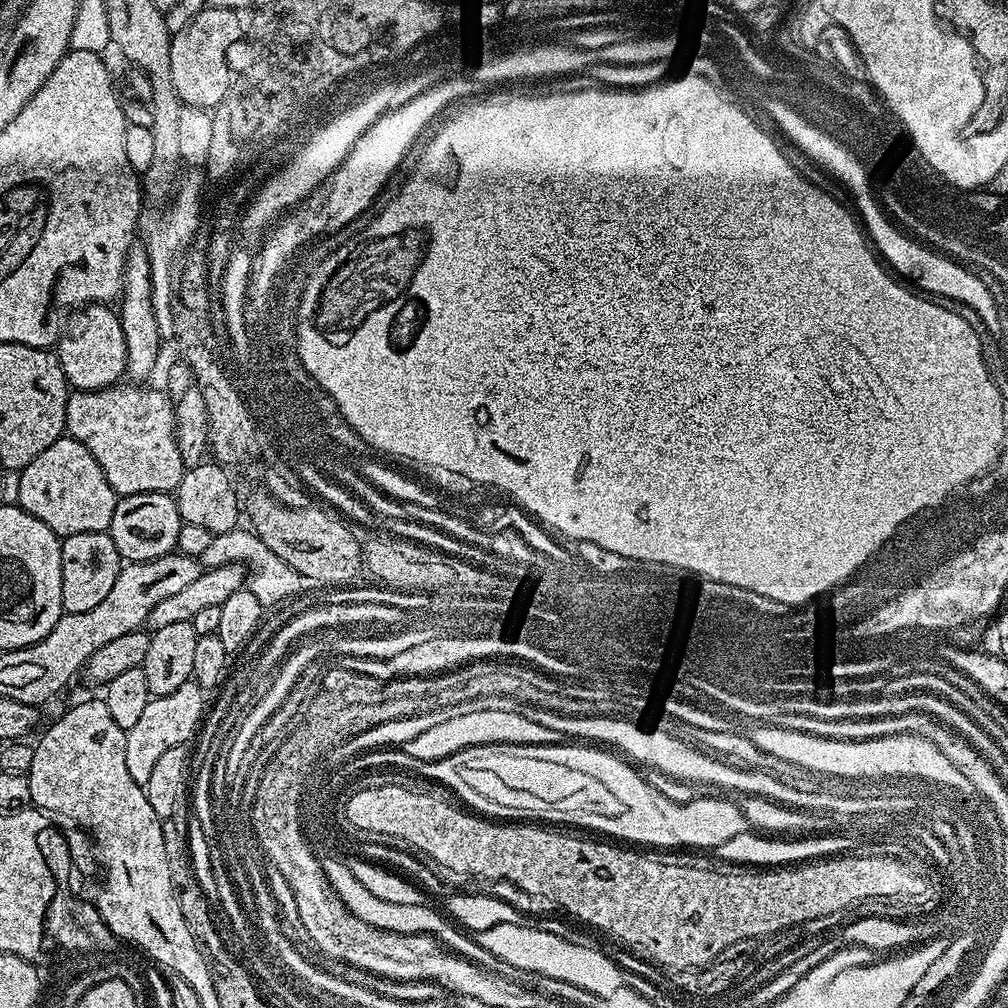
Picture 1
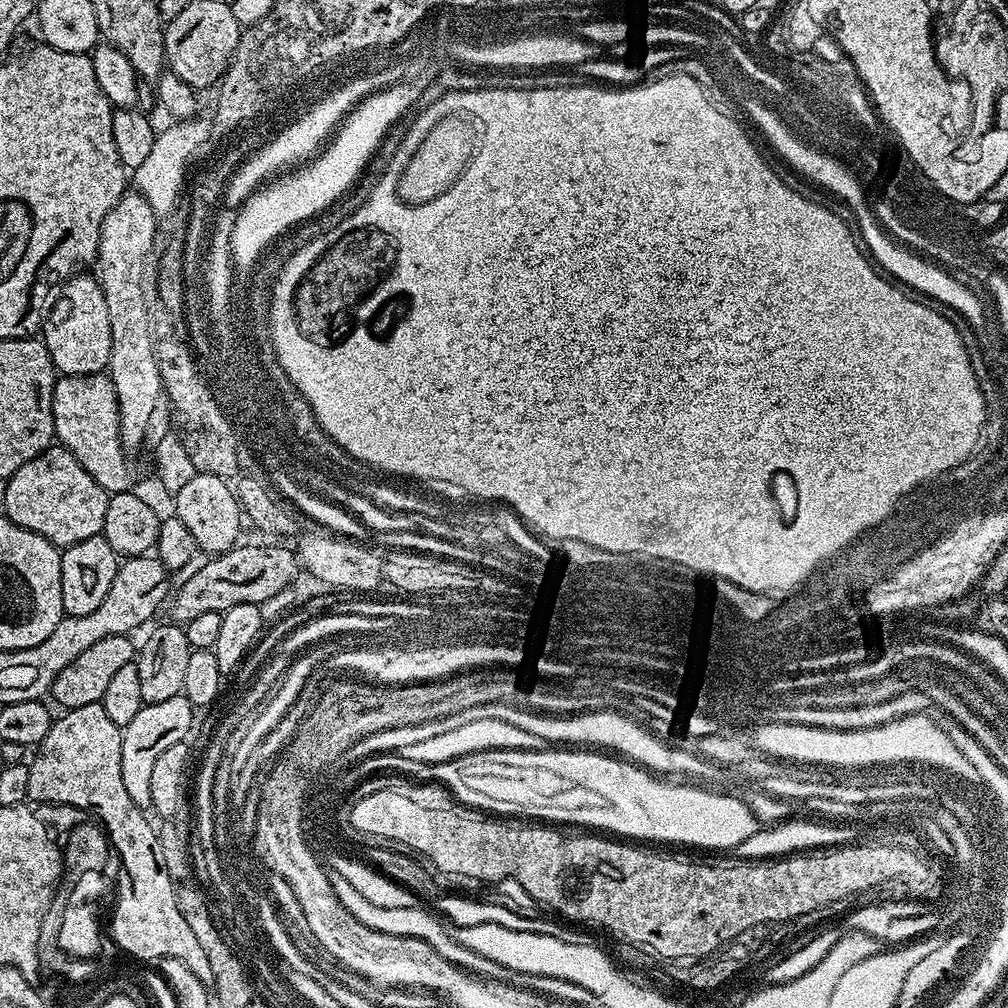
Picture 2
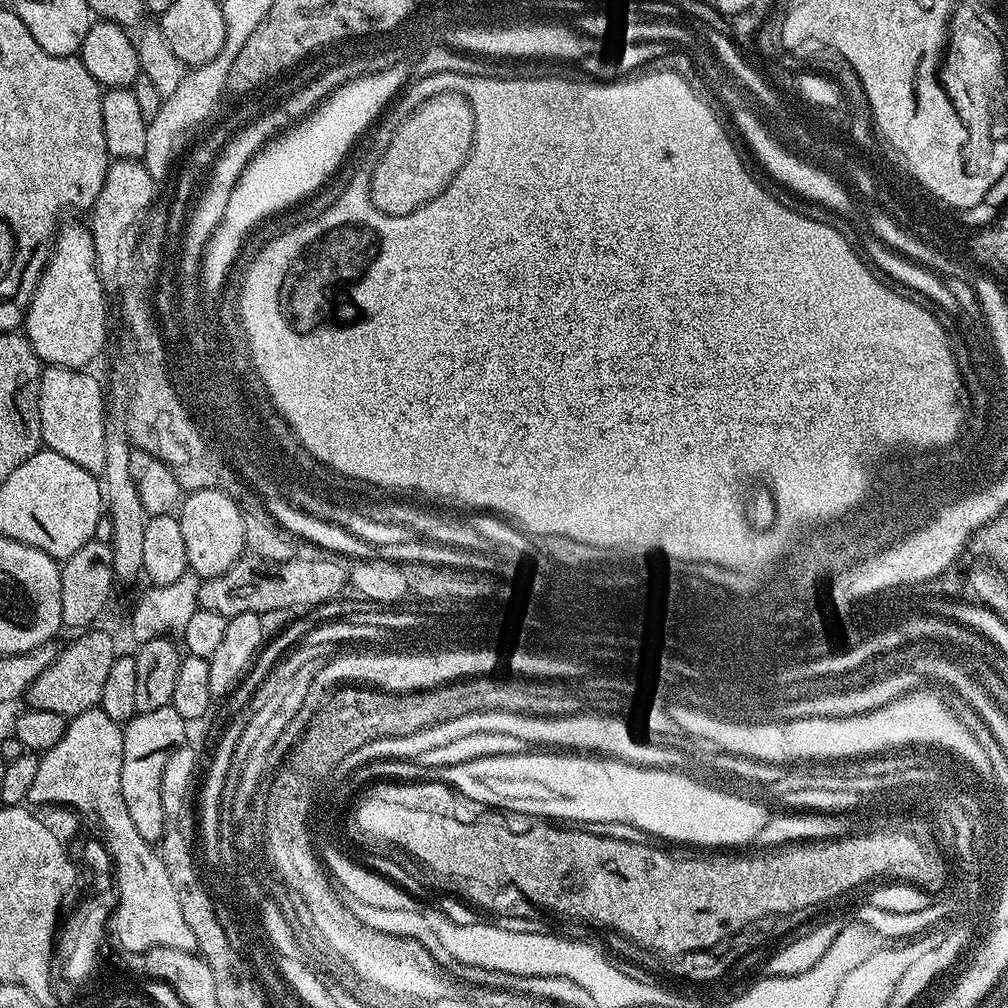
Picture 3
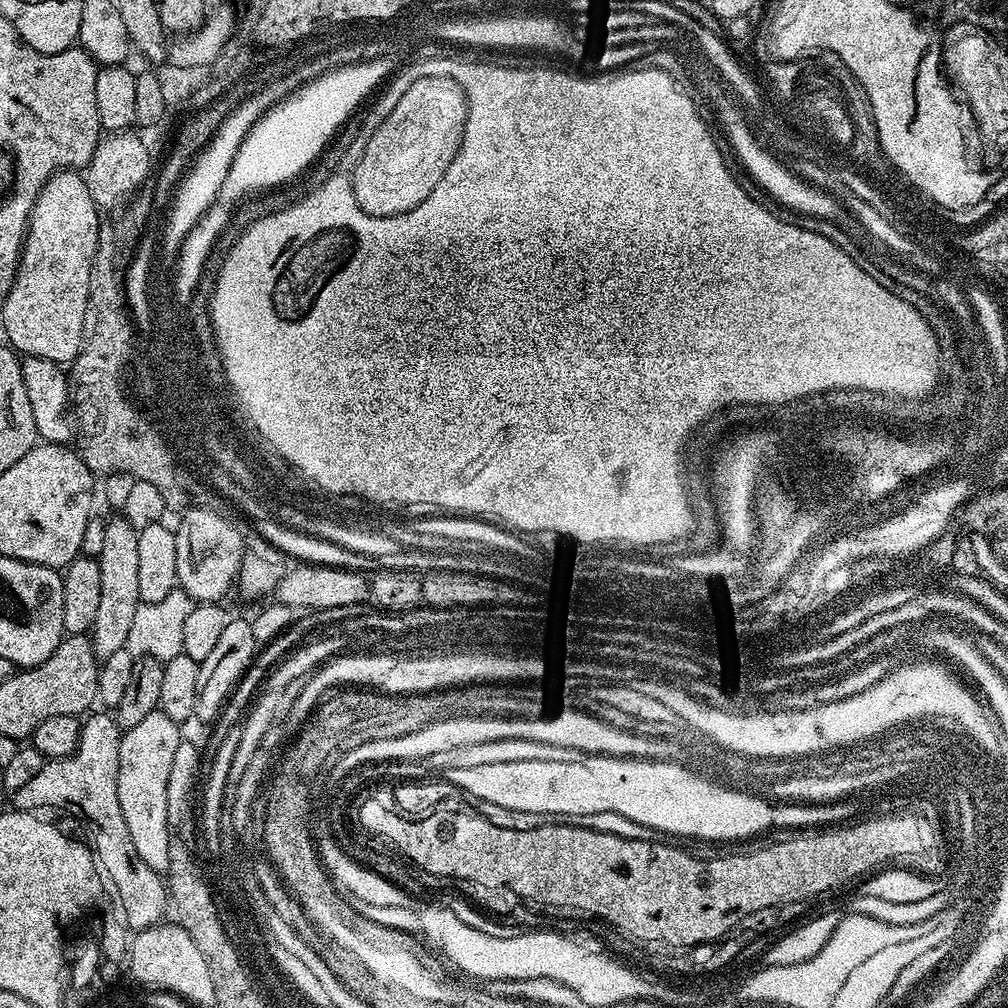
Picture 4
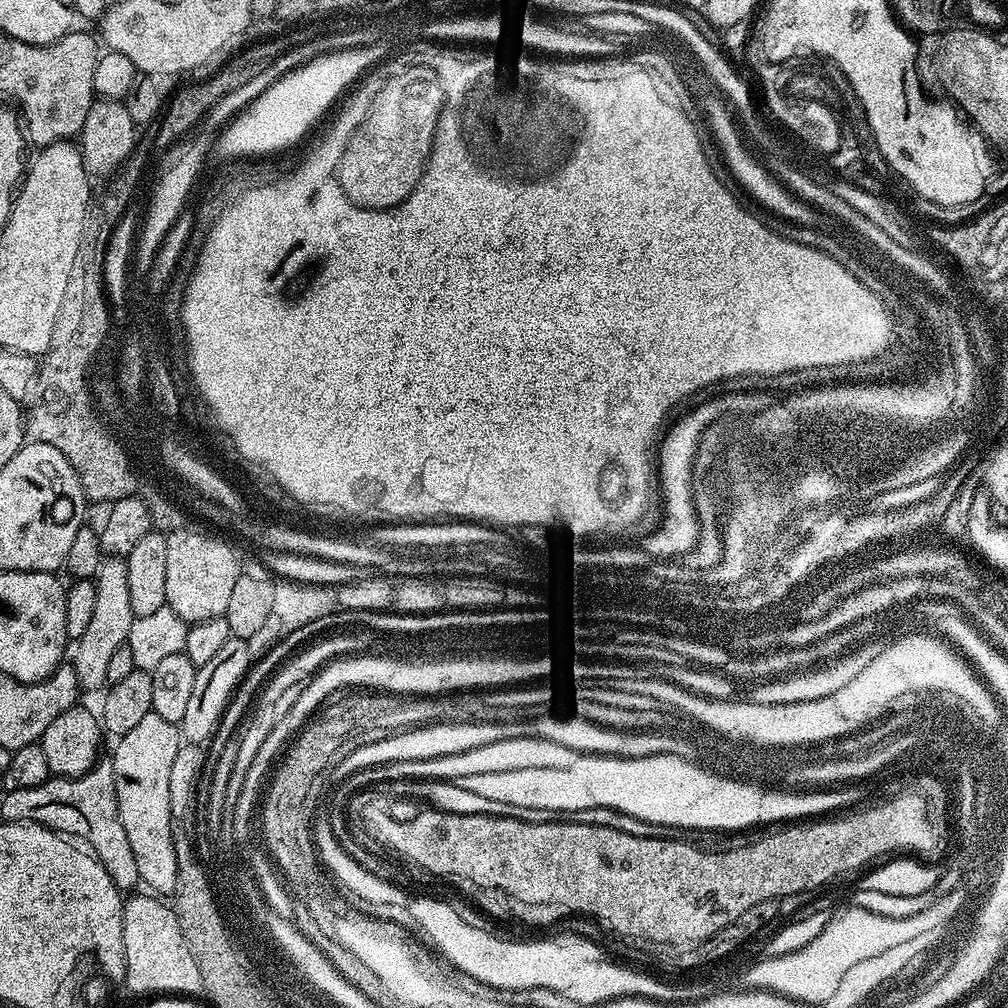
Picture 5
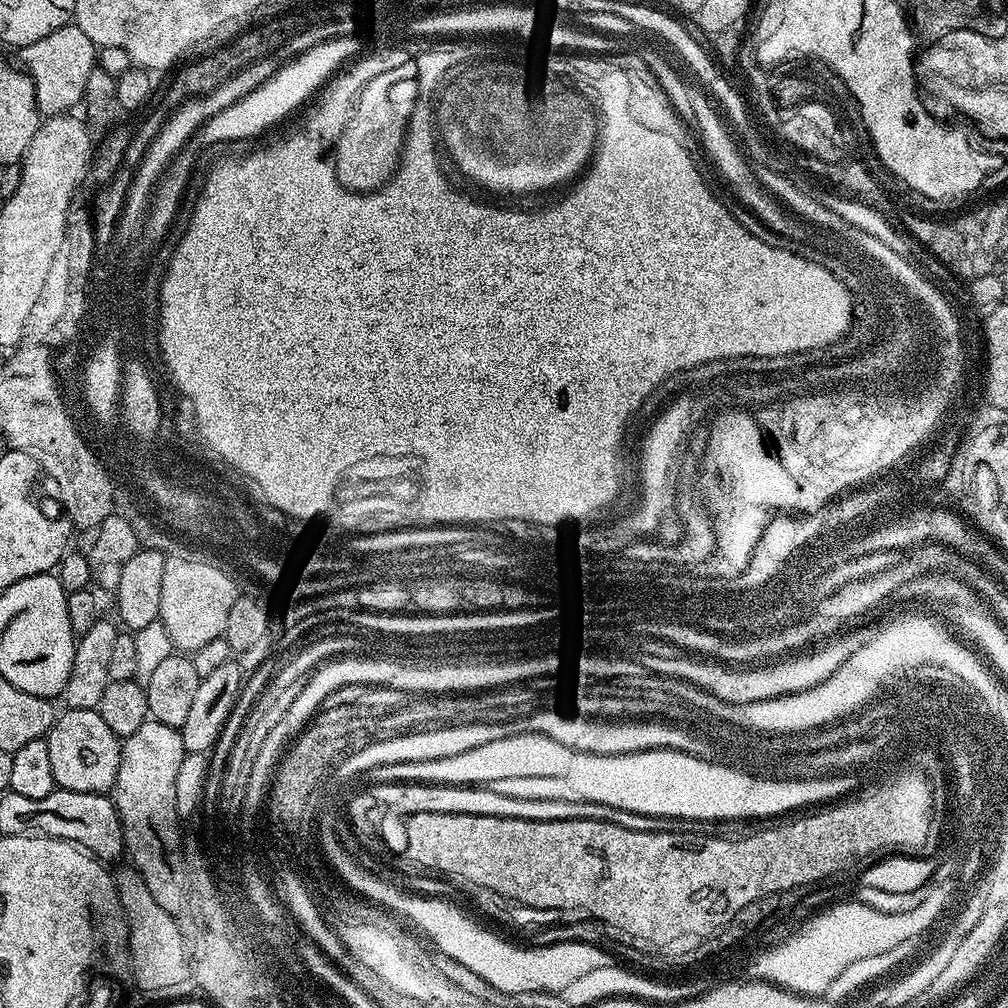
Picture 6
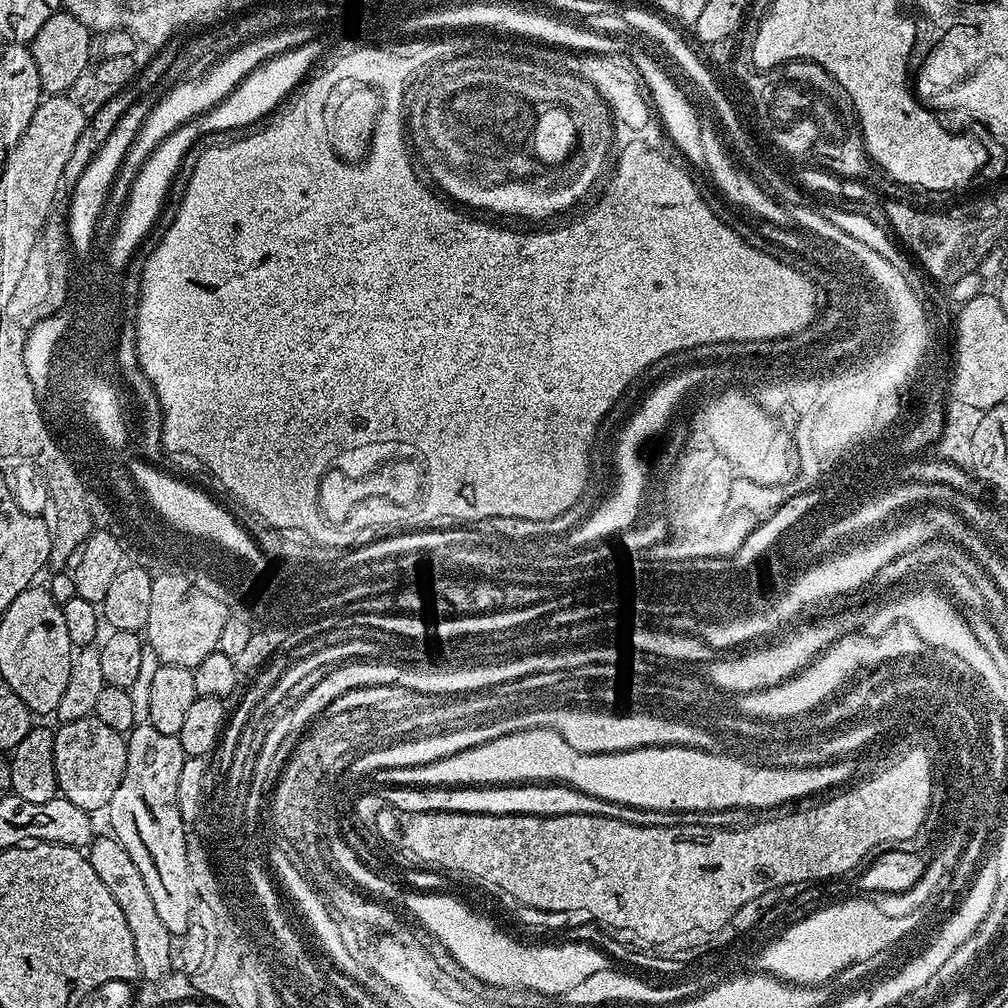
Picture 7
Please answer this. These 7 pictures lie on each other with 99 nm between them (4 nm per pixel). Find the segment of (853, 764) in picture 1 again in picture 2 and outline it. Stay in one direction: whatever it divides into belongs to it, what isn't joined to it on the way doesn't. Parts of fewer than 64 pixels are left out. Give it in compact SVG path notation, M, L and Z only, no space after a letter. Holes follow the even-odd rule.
M909 714L885 724L876 724L872 729L854 730L820 729L801 724L768 726L766 752L776 756L797 756L800 760L829 760L832 764L872 764L872 760L893 764L900 759L917 760L934 762L936 766L943 764L943 769L971 776L974 770L970 758L950 742L943 727L937 721L935 724L932 718L928 714Z

